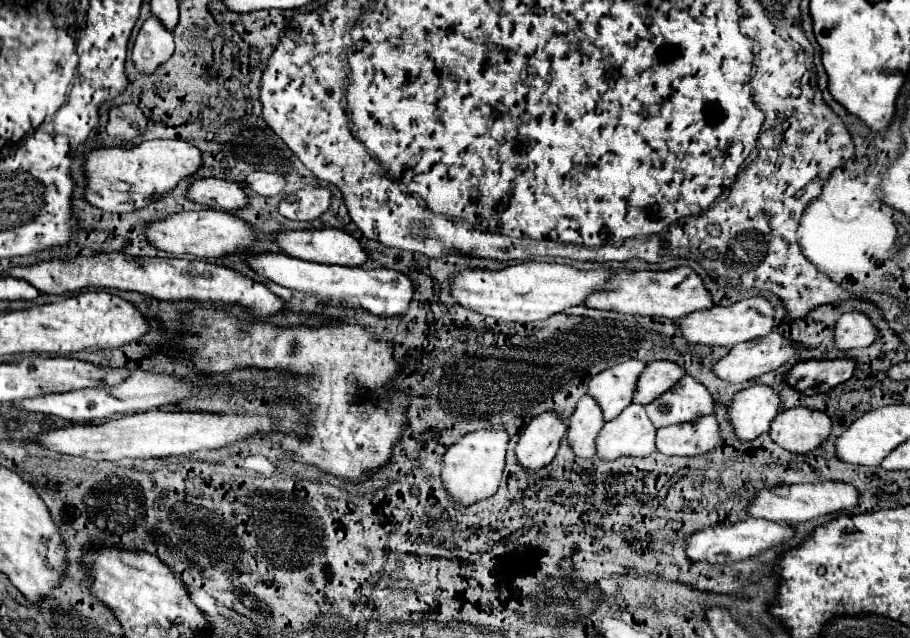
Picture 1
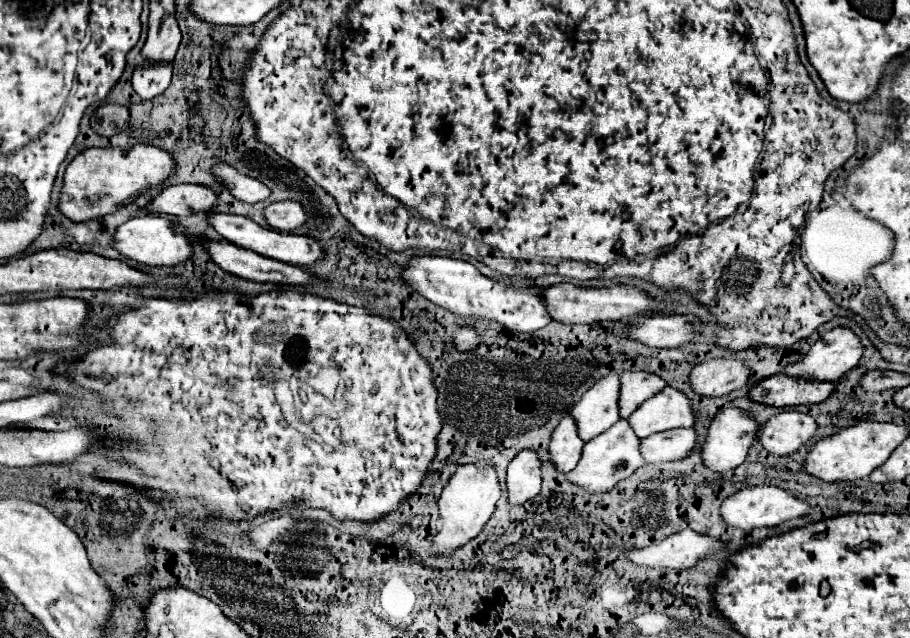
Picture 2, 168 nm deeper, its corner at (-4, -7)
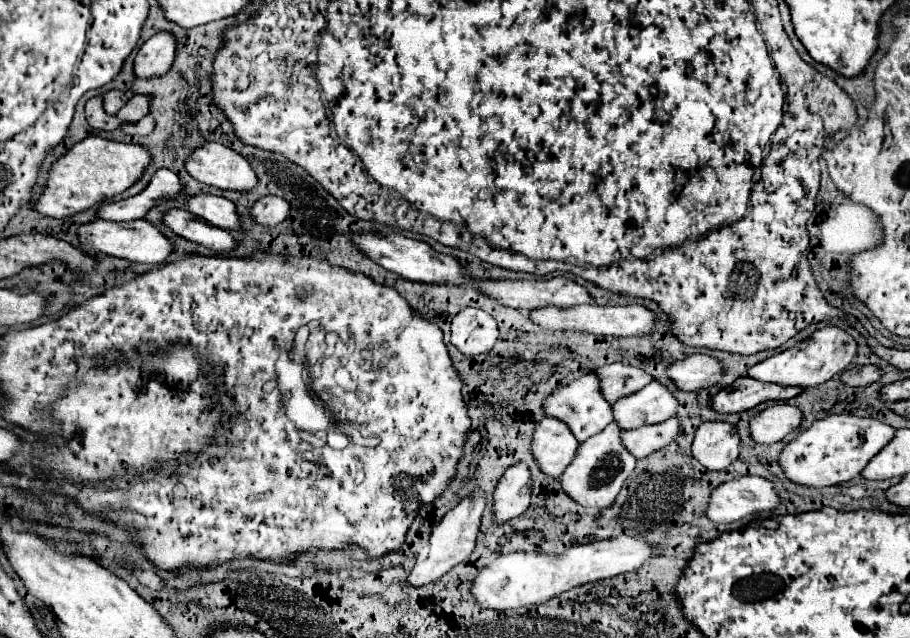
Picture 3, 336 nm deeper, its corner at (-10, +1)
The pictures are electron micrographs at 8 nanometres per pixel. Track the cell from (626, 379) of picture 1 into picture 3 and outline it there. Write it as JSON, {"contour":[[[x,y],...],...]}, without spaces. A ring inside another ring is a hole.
{"contour":[[[586,374],[586,376],[570,382],[568,386],[554,390],[550,394],[550,398],[544,402],[544,408],[546,408],[546,414],[548,416],[554,416],[554,418],[566,422],[568,428],[574,432],[574,436],[580,442],[584,442],[590,436],[602,432],[614,420],[612,404],[604,398],[602,386],[600,386],[600,380],[598,380],[596,374]]]}

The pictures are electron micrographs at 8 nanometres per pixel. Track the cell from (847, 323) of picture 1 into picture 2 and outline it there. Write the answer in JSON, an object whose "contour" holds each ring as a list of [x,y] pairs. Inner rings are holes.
{"contour":[[[834,328],[826,332],[798,362],[792,362],[784,368],[784,374],[790,378],[804,378],[808,382],[838,382],[846,372],[858,366],[862,358],[862,344],[850,328]]]}

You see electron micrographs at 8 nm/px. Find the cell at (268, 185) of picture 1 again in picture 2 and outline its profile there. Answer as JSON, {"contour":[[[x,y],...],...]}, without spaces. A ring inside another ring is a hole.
{"contour":[[[224,162],[214,164],[212,174],[234,198],[238,198],[242,202],[254,204],[254,202],[262,202],[270,196],[270,190],[262,182],[236,172],[236,168],[232,168]]]}

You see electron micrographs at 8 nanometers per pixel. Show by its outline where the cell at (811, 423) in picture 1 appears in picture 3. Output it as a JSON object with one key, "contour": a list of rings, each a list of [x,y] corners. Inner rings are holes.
{"contour":[[[774,404],[750,420],[750,434],[760,444],[774,444],[798,430],[804,414],[790,404]]]}

